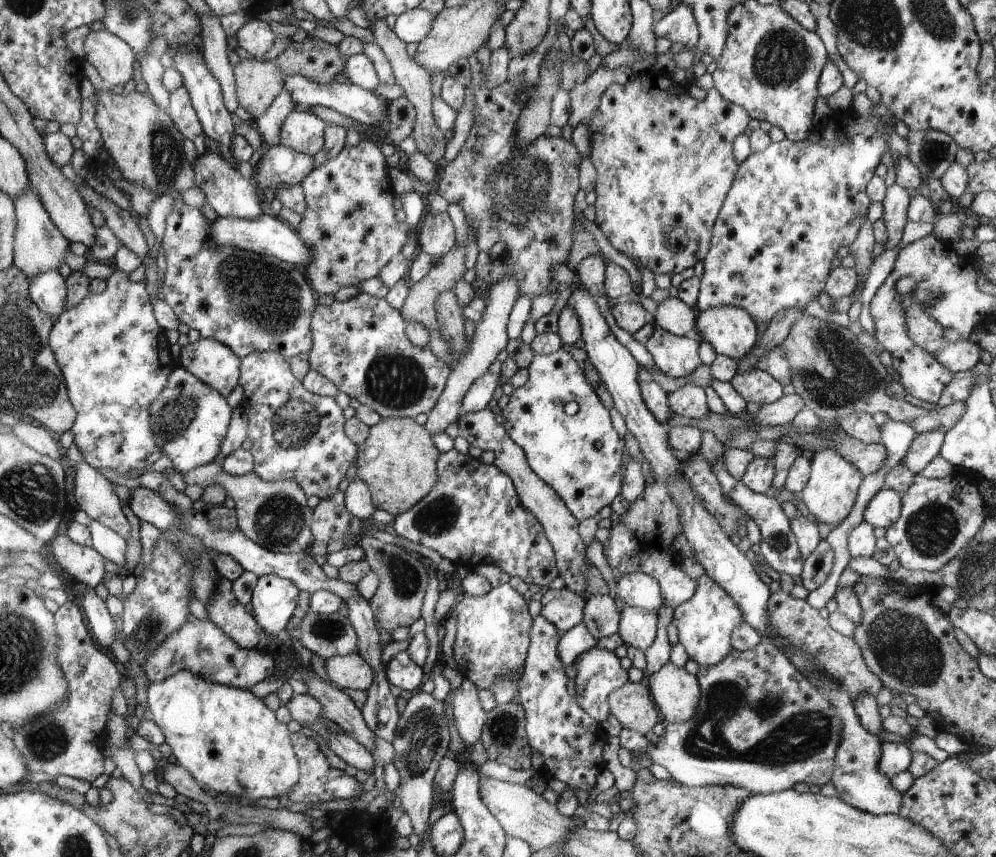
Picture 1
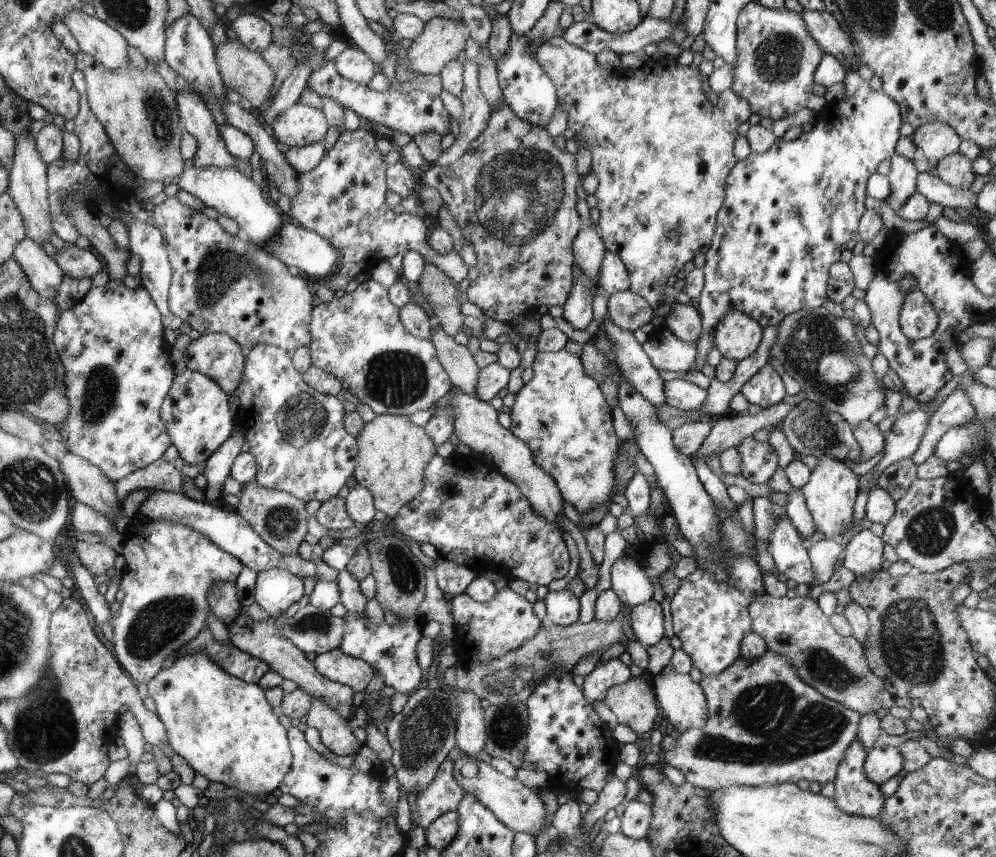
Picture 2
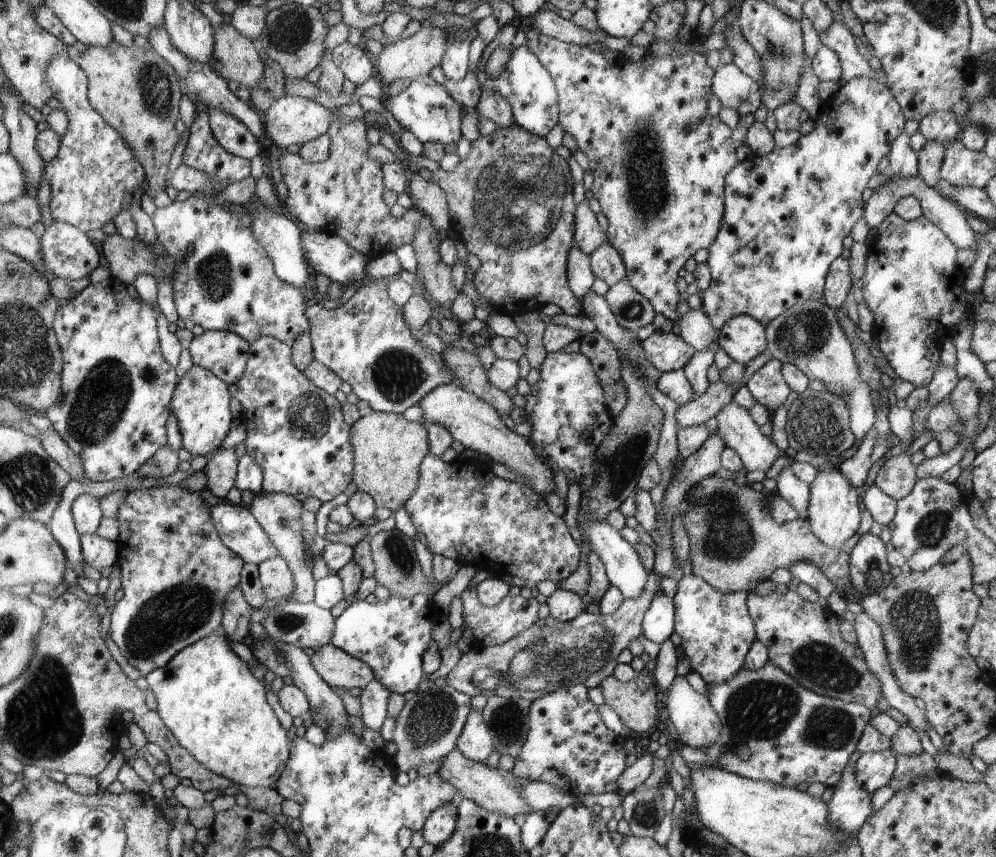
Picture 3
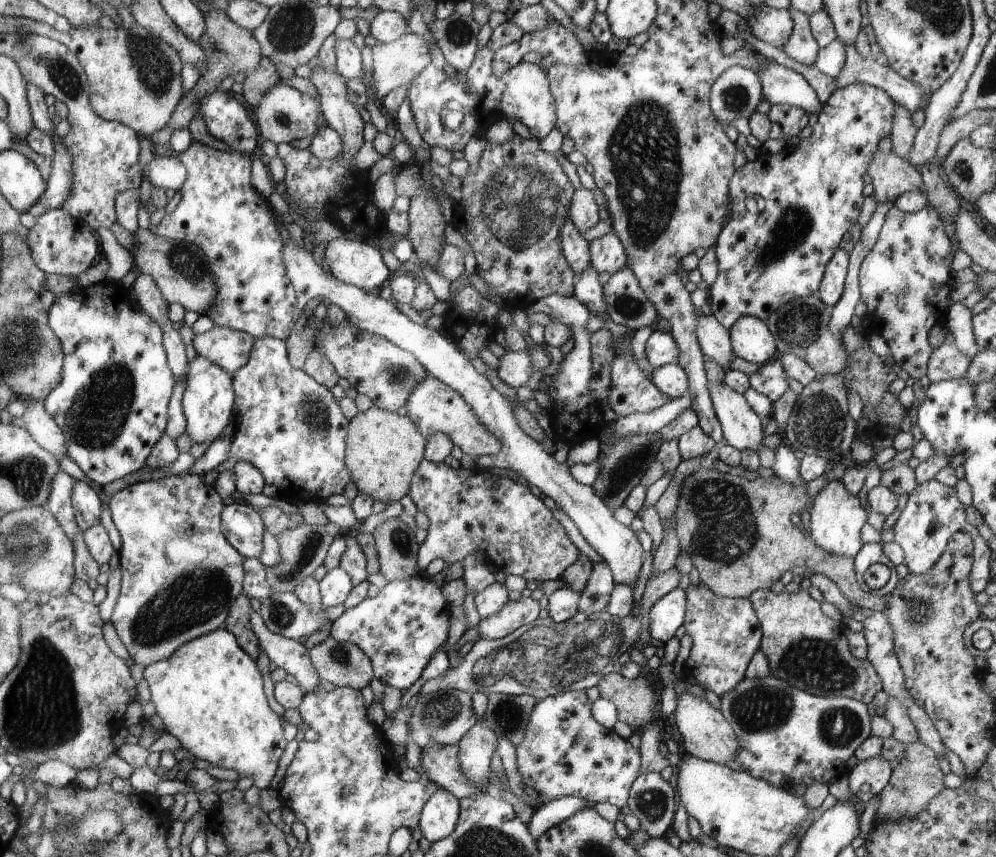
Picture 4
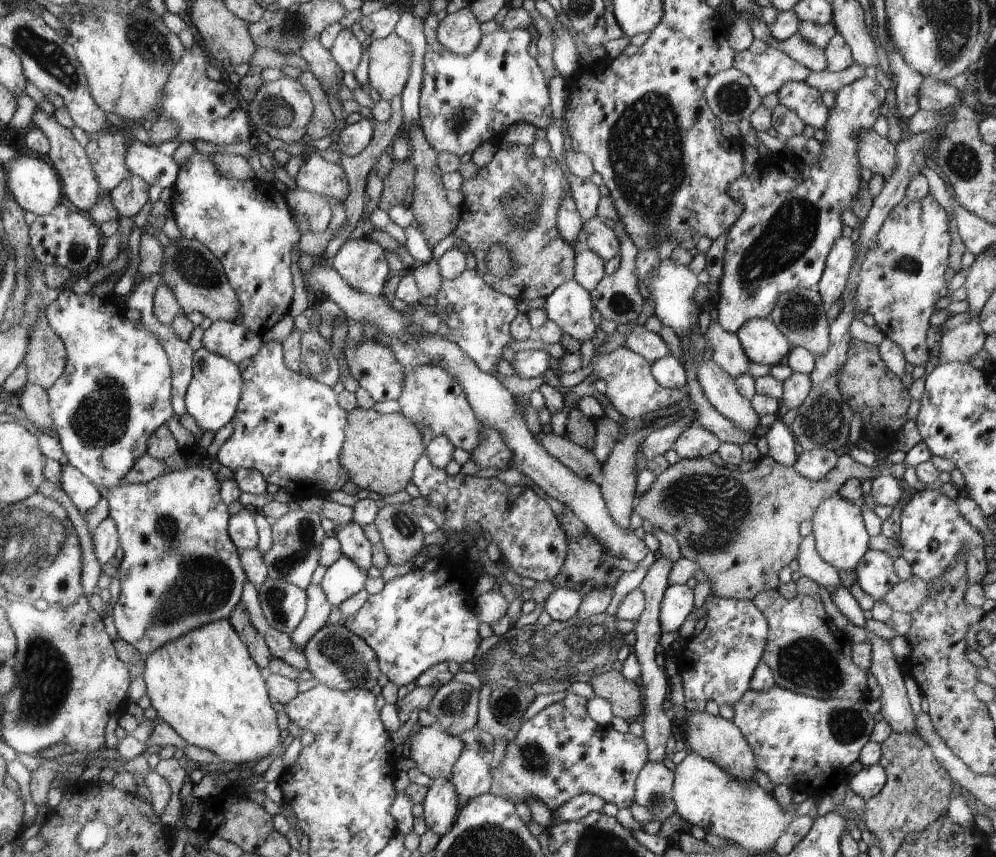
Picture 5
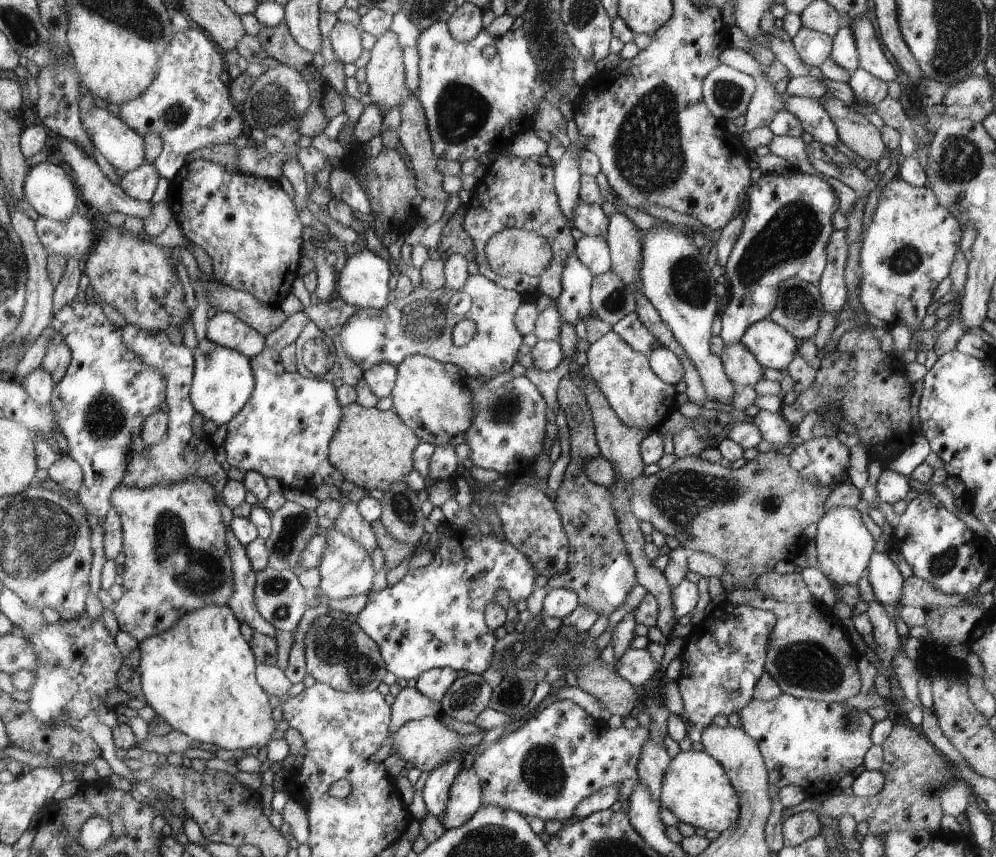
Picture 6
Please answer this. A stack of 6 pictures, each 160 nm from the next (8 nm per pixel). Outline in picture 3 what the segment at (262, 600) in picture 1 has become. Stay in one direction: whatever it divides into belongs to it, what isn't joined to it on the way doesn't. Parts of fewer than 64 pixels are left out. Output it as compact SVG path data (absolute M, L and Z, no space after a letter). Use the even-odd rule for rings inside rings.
M279 554L273 559L261 562L258 568L263 591L268 599L277 602L292 599L295 580L288 563Z

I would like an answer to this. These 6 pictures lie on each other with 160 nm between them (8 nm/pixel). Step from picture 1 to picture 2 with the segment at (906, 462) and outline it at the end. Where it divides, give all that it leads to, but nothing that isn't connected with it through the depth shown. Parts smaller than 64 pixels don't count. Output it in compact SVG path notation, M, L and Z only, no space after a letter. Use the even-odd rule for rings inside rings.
M958 386L958 388L942 402L939 409L931 414L926 427L926 432L924 433L916 452L911 456L914 464L919 466L923 462L926 462L932 455L935 454L935 446L938 444L940 438L942 438L942 435L948 429L970 422L974 418L974 414L976 414L975 408L971 403L969 395L967 395L964 390Z

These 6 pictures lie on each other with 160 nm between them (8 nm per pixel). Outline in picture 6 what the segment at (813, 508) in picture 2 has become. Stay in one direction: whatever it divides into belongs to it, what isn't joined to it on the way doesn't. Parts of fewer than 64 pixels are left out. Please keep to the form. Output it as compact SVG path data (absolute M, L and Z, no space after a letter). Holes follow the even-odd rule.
M856 507L830 508L820 518L818 532L814 540L818 569L837 586L857 585L858 580L867 574L868 564L875 552L875 539L866 528L862 515Z

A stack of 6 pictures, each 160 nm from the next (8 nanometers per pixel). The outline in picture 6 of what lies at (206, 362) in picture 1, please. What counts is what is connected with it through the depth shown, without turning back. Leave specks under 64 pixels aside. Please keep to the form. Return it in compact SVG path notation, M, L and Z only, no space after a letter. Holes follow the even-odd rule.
M218 311L209 320L207 327L207 340L240 351L250 359L258 357L266 349L266 337L230 312Z

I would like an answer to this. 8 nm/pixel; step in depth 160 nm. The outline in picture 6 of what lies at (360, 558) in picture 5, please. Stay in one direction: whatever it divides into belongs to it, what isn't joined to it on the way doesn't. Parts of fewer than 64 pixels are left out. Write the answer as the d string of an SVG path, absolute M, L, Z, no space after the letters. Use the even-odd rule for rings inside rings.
M350 501L343 505L343 514L340 514L340 517L334 520L333 528L342 531L348 538L358 539L367 550L372 550L373 553L378 548L378 540L376 539L372 523L367 522L360 515L356 503Z

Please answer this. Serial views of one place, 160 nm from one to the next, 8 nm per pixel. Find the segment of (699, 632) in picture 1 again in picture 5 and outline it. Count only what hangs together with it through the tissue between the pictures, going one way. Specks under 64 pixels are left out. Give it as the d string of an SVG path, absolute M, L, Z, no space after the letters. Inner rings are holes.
M711 593L706 598L703 608L706 610L703 617L706 620L704 630L700 634L686 639L680 654L674 656L678 673L682 677L686 697L684 707L688 712L706 712L706 703L709 700L716 702L718 706L734 706L736 702L740 702L740 698L750 690L750 678L756 671L756 666L759 666L762 661L766 644L768 644L768 620L753 601L726 599L716 597Z

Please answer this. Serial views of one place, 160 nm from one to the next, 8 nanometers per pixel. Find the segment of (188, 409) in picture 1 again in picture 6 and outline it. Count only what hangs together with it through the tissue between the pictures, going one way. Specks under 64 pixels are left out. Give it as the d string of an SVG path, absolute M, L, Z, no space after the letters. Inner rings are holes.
M204 338L193 351L195 366L190 401L195 412L204 420L212 420L218 427L231 422L250 401L255 390L253 360L240 351L218 346Z

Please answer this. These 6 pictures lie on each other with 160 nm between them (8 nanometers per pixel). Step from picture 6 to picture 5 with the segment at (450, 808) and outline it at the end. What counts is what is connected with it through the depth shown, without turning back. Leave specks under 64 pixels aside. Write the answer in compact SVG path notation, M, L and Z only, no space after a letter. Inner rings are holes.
M477 727L462 732L459 738L467 744L467 748L455 762L451 782L458 792L461 809L474 798L491 790L494 772L490 772L490 766L482 756L482 744L480 744Z

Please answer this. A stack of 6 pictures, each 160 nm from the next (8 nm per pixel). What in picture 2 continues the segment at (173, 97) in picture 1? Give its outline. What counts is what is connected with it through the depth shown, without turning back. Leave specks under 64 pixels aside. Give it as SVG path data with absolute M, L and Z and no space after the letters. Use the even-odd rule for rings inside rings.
M184 89L176 96L186 132L190 132L197 140L193 166L237 168L235 164L238 159L227 149L214 115L200 94L192 89Z

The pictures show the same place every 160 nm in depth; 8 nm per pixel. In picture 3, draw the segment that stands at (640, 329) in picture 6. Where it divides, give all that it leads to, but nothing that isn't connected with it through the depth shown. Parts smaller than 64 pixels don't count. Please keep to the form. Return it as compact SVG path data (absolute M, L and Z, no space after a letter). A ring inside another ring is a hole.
M655 331L652 336L648 336L646 340L642 341L641 345L647 354L648 360L661 373L680 370L694 356L696 351L695 348L686 344L680 336L677 336L675 331L668 332L668 334Z

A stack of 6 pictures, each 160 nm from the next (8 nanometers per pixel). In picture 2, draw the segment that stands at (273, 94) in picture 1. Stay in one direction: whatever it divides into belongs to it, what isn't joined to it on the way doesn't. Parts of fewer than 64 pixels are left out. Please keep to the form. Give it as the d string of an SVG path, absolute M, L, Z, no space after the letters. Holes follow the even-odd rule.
M228 39L223 45L215 47L219 70L222 72L223 83L228 90L238 92L240 96L251 102L252 111L258 113L275 92L275 70L271 63L260 52L245 47L238 39Z

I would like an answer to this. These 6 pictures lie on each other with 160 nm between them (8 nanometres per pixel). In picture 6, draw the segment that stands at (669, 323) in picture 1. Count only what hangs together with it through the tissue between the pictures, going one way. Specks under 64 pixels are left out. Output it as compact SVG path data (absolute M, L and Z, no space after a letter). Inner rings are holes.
M740 342L725 345L720 360L726 375L735 385L754 386L764 378L764 368Z

